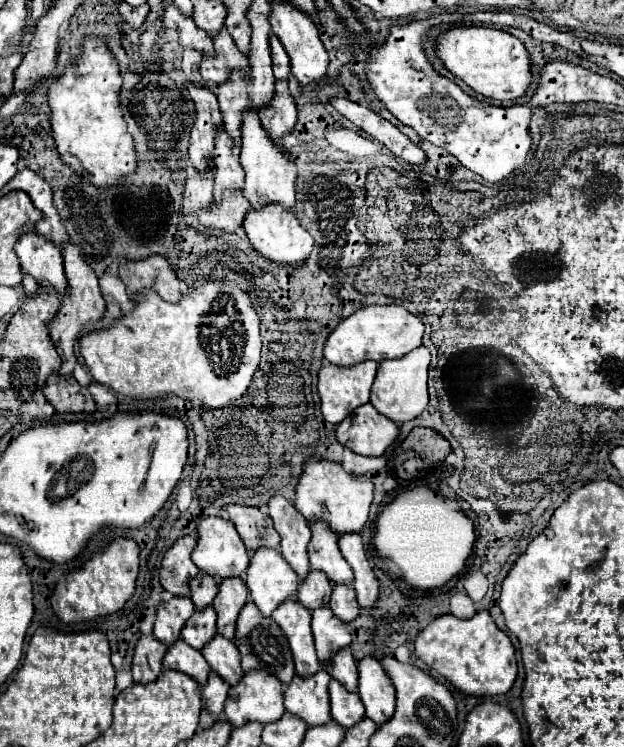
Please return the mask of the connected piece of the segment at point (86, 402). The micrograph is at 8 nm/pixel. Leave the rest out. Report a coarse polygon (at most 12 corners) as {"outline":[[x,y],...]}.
{"outline":[[50,376],[44,396],[58,414],[92,414],[90,392],[70,378]]}

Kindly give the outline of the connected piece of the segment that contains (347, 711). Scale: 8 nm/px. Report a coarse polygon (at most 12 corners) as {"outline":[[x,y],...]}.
{"outline":[[330,680],[332,720],[352,728],[364,718],[358,694]]}

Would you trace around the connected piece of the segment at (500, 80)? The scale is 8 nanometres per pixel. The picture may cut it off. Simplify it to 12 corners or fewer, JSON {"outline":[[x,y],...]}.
{"outline":[[464,26],[438,36],[442,64],[472,90],[518,100],[532,58],[512,34]]}

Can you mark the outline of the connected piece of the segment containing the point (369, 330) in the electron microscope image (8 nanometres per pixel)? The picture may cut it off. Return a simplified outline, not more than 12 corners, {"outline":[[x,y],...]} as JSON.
{"outline":[[366,306],[326,340],[336,366],[402,358],[424,324],[402,306]]}

